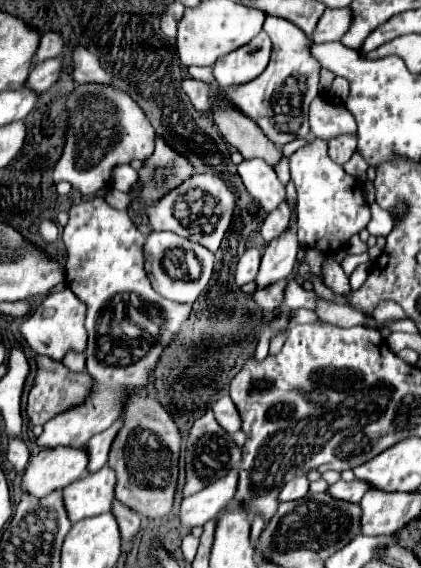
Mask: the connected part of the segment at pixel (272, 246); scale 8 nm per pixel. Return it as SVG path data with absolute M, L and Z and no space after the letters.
M286 199L288 207L290 207L290 227L278 237L272 239L262 255L262 263L260 263L260 271L256 277L258 289L286 279L292 275L294 265L296 265L296 253L298 253L298 239L296 239L296 211L294 211L294 203L290 203Z

